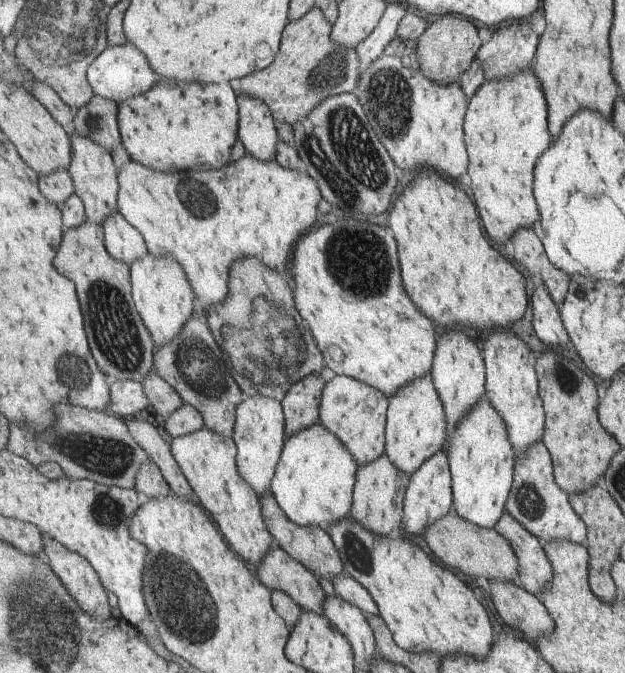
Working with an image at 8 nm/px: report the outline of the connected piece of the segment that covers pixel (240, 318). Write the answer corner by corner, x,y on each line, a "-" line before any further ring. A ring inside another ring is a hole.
243,257
236,260
231,268
229,279
229,292
224,301
211,305
206,310
206,321
208,327
212,330
212,333
217,337
217,342
226,353
225,359
229,361
225,362
225,366
229,368
229,372
233,371
233,376
236,378
237,384
240,385
246,396
265,395
269,398
282,401
292,390
294,384
299,384
300,380
305,377
313,376
313,373
320,373
320,370
325,366
324,352
321,352
317,339
315,338
313,331
309,326
309,321
305,320
305,317
301,316
301,311
297,308
297,301
295,300
293,288
289,288
289,284
285,281
285,275
275,271
271,267
268,267
262,260
257,257

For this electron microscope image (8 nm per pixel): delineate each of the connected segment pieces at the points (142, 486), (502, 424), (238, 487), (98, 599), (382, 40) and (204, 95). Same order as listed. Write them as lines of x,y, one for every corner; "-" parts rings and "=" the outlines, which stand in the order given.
148,458
136,476
136,491
145,499
166,497
173,492
161,467
151,458
=
486,392
458,422
448,442
447,453
452,472
454,509
469,522
493,529
507,512
517,454
510,439
508,424
=
204,426
191,434
173,438
171,445
173,456
193,487
196,500
217,521
228,543
256,568
275,540
265,524
260,494
241,476
233,437
=
43,534
44,536
44,557
48,559
57,573
57,576
64,582
69,592
78,600
82,609
93,615
96,619
111,618
111,603
108,599
109,591
101,582
96,568
81,553
72,551
56,538
=
389,3
388,10
384,12
375,30
357,46
356,49
362,62
361,75
366,68
370,67
370,64
373,64
375,59
378,59
383,54
383,51
392,43
392,40
398,36
399,25
408,11
407,6
403,6
402,3
=
160,76
149,92
120,103
119,126
122,144
130,158
149,165
157,171
171,172
181,169
220,169
231,163
231,150
237,144
240,123
239,93
236,84
207,84
191,80
177,80

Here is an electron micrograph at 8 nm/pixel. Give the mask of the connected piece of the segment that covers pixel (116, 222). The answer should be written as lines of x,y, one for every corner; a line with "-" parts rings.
115,211
101,224
104,226
106,247
114,257
131,265
134,260
149,253
145,237
121,211

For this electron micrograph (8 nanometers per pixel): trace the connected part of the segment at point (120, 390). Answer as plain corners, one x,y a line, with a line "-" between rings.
110,380
112,397
108,412
112,415
130,419
150,406
149,397
145,394
142,383
134,380

